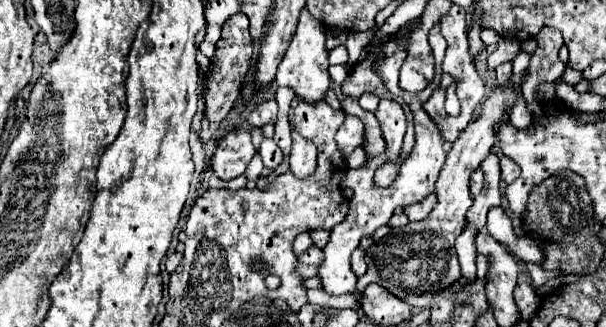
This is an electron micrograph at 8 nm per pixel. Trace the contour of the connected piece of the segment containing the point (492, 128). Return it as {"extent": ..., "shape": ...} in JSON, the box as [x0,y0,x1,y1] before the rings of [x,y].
{"extent":[356,79,518,309],"shape":[[[508,79],[506,85],[496,85],[490,91],[488,99],[480,107],[478,117],[470,121],[470,125],[454,141],[446,157],[446,163],[436,181],[438,205],[426,219],[392,229],[386,237],[370,245],[366,257],[368,271],[358,279],[356,285],[358,291],[364,291],[370,283],[378,283],[386,287],[390,293],[394,293],[396,297],[404,299],[408,305],[422,309],[422,307],[430,307],[434,295],[438,295],[442,289],[450,287],[460,279],[460,265],[454,253],[454,239],[462,233],[466,223],[466,211],[474,201],[468,189],[468,179],[470,173],[478,169],[478,165],[492,151],[492,145],[496,143],[496,127],[506,121],[506,117],[510,115],[516,103],[516,97],[518,93],[512,79]]]}

